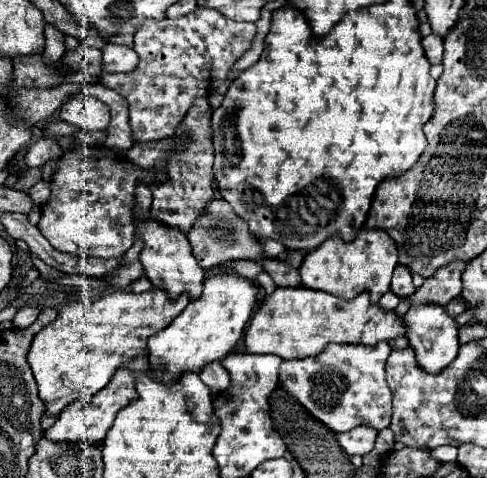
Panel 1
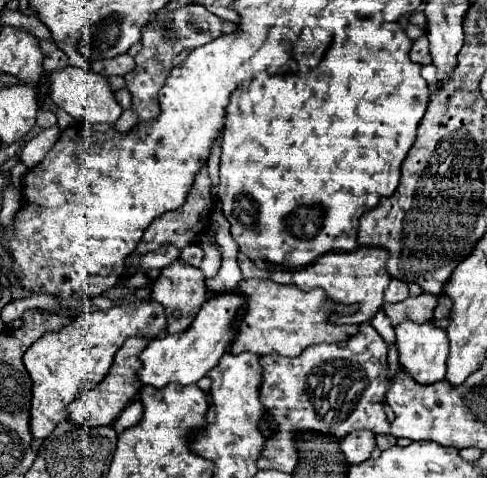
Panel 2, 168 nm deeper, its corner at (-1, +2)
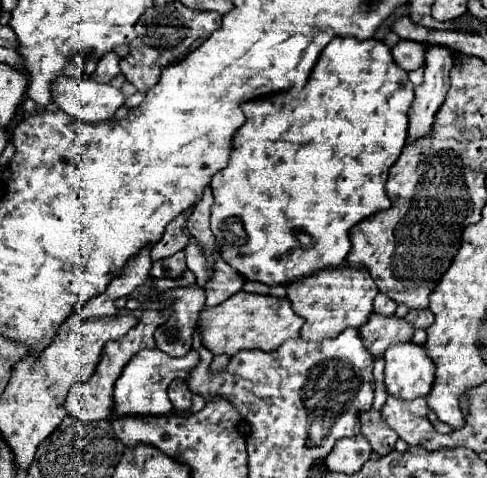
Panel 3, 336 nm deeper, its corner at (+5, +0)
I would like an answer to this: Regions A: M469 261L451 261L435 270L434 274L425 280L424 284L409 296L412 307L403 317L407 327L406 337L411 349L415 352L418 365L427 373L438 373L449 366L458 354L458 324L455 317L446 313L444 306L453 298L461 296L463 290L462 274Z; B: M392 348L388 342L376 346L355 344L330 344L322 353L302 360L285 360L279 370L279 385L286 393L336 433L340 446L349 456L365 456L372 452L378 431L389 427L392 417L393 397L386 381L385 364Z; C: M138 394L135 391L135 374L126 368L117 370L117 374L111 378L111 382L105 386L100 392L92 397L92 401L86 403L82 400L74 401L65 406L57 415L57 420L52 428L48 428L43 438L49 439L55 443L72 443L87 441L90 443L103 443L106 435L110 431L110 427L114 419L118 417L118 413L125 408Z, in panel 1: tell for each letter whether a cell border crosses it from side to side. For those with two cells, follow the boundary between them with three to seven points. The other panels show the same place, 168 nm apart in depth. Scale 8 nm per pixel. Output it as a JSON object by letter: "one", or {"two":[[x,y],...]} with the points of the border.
{"A":{"two":[[412,305],[434,303],[443,306]]},"B":{"two":[[377,431],[363,424],[336,433]]},"C":"one"}

